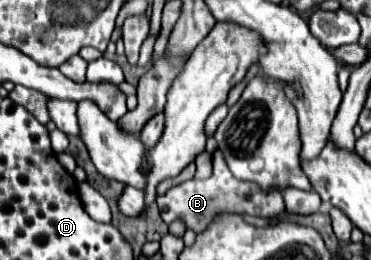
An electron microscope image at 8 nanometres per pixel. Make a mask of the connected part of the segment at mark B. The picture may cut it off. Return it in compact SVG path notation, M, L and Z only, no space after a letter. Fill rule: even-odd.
M216 149L212 155L212 163L214 163L214 171L208 179L194 179L194 181L186 181L180 183L176 187L172 187L166 195L158 197L158 209L162 215L164 223L172 223L172 221L184 221L186 229L192 229L196 235L202 233L218 215L222 213L232 213L232 215L256 215L256 217L276 217L278 213L284 211L284 199L276 189L264 191L260 185L254 185L254 181L240 181L236 179L228 167L226 167L226 159L224 155Z

